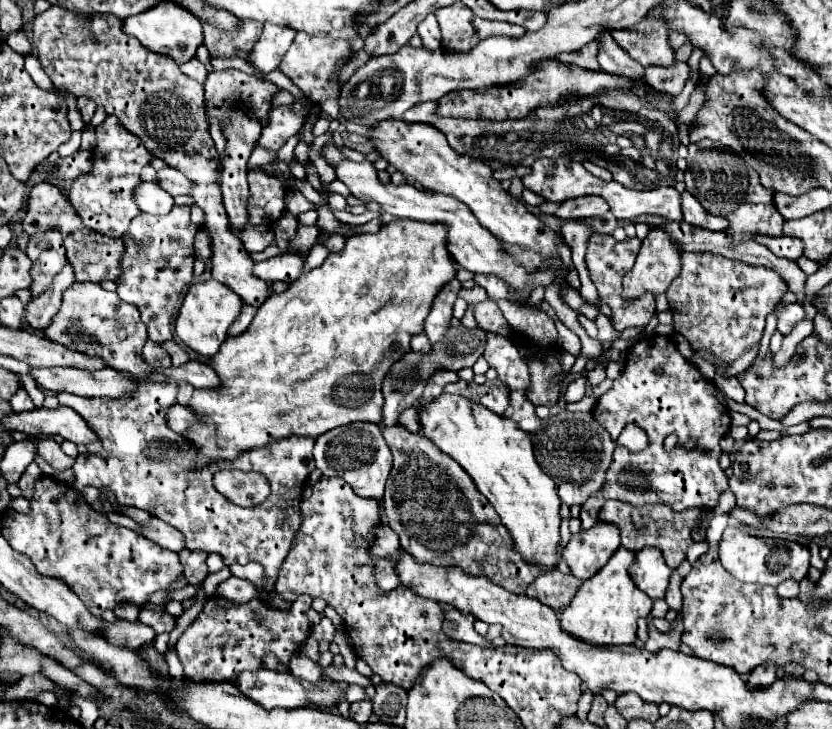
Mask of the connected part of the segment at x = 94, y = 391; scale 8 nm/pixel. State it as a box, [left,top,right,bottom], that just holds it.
[29,367,135,397]

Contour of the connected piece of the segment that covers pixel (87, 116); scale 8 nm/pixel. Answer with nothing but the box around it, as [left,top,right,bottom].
[77,99,97,123]

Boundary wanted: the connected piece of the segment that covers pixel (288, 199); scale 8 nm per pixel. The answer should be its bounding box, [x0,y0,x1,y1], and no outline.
[285,189,321,217]

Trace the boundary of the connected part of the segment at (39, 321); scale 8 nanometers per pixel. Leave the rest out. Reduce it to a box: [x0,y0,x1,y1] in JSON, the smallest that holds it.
[27,263,75,329]

